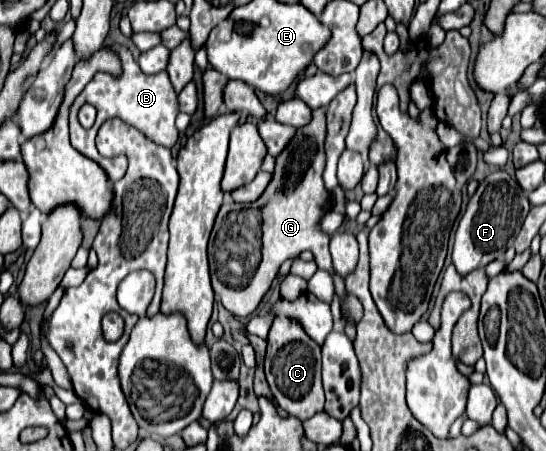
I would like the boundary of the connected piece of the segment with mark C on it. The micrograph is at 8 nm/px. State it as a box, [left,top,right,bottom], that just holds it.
[264,317,324,421]

